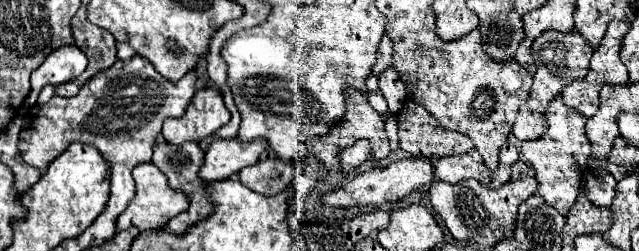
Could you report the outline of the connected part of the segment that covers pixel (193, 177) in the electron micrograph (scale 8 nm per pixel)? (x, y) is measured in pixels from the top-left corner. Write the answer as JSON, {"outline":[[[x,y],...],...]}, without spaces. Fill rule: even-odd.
{"outline":[[[157,142],[155,148],[153,148],[153,158],[151,158],[151,162],[167,176],[167,182],[169,182],[169,186],[171,186],[173,190],[183,192],[183,194],[189,198],[189,208],[187,208],[185,212],[181,212],[179,216],[175,216],[175,218],[165,226],[169,232],[181,234],[181,232],[185,232],[191,224],[195,224],[195,222],[207,218],[207,216],[213,212],[211,202],[207,200],[207,186],[205,186],[205,182],[199,180],[199,176],[197,176],[199,166],[203,164],[203,150],[201,150],[199,144],[187,142],[187,144],[179,144],[179,146],[177,146],[177,144],[167,144],[167,142],[163,142],[163,144]]]}

